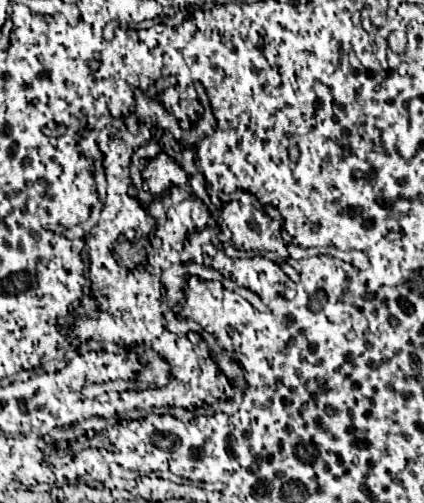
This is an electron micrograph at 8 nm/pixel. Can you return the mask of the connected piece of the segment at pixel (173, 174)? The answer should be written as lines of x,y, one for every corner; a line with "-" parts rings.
164,152
159,153
154,162
146,164
142,177
146,185
151,185
151,193
154,195
174,183
188,183
189,180
187,174
178,168
178,162

